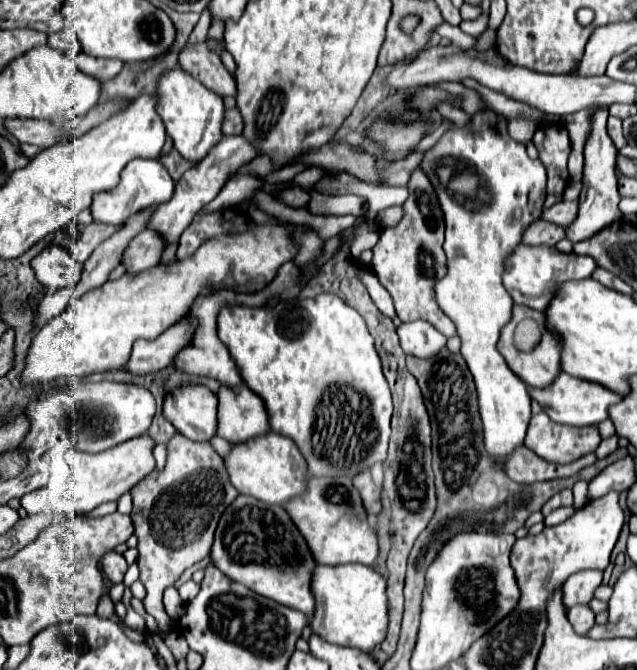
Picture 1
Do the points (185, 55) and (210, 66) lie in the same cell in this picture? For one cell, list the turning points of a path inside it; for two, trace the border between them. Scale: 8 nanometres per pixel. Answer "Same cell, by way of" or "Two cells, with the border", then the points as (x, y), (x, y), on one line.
Same cell, by way of (205, 62)

